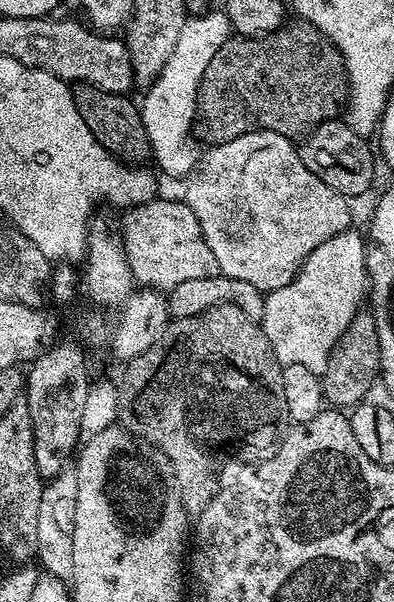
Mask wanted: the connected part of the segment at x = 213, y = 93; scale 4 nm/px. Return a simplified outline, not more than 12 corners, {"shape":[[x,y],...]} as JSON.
{"shape":[[311,28],[231,36],[199,83],[196,137],[305,139],[348,100]]}

